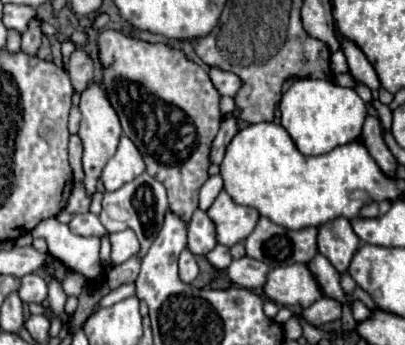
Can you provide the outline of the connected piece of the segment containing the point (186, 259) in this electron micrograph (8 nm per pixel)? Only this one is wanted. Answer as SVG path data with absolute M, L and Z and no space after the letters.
M184 250L180 254L178 270L180 270L180 280L184 280L184 282L192 282L198 276L198 264L196 264L194 254L190 250Z

